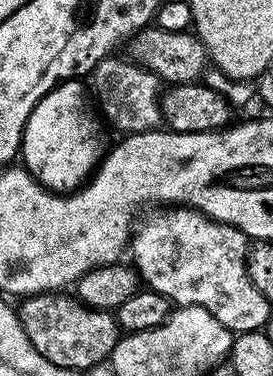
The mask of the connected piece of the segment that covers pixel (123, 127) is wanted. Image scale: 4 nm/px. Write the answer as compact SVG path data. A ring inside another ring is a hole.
M117 56L105 57L93 68L91 93L95 98L96 108L106 122L109 120L118 129L118 134L149 133L158 128L163 121L161 111L163 81L136 61Z

